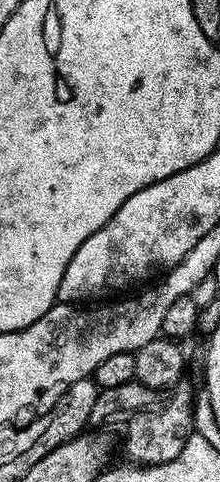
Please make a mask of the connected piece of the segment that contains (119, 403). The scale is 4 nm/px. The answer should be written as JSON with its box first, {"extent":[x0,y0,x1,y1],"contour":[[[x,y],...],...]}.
{"extent":[94,381,194,465],"contour":[[[136,381],[127,385],[115,385],[115,389],[101,391],[97,396],[94,406],[94,420],[101,423],[114,423],[117,427],[125,430],[125,455],[126,460],[137,465],[152,465],[154,463],[166,463],[175,458],[183,449],[183,445],[194,434],[193,411],[189,406],[193,403],[193,387],[188,381],[182,381],[169,388],[168,391],[156,391],[150,387],[143,386]]]}

